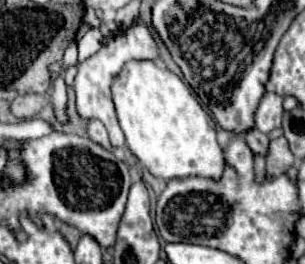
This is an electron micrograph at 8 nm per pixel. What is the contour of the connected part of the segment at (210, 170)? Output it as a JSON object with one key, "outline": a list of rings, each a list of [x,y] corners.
{"outline":[[[130,60],[128,64],[124,64],[120,76],[116,76],[112,84],[112,96],[114,96],[120,128],[126,134],[126,144],[132,150],[132,154],[140,160],[140,164],[148,168],[152,176],[164,180],[190,178],[190,176],[218,180],[222,176],[224,152],[216,140],[214,120],[201,106],[204,104],[200,102],[196,92],[166,66],[156,64],[152,60]]]}

